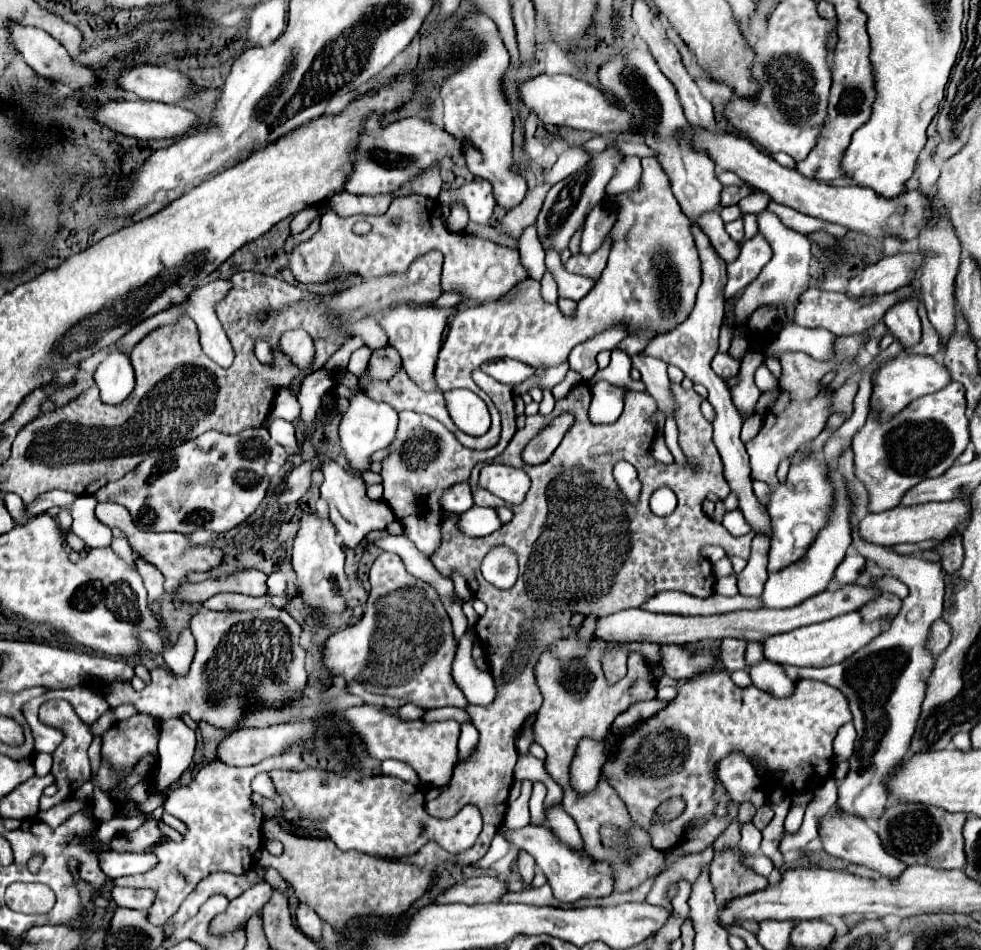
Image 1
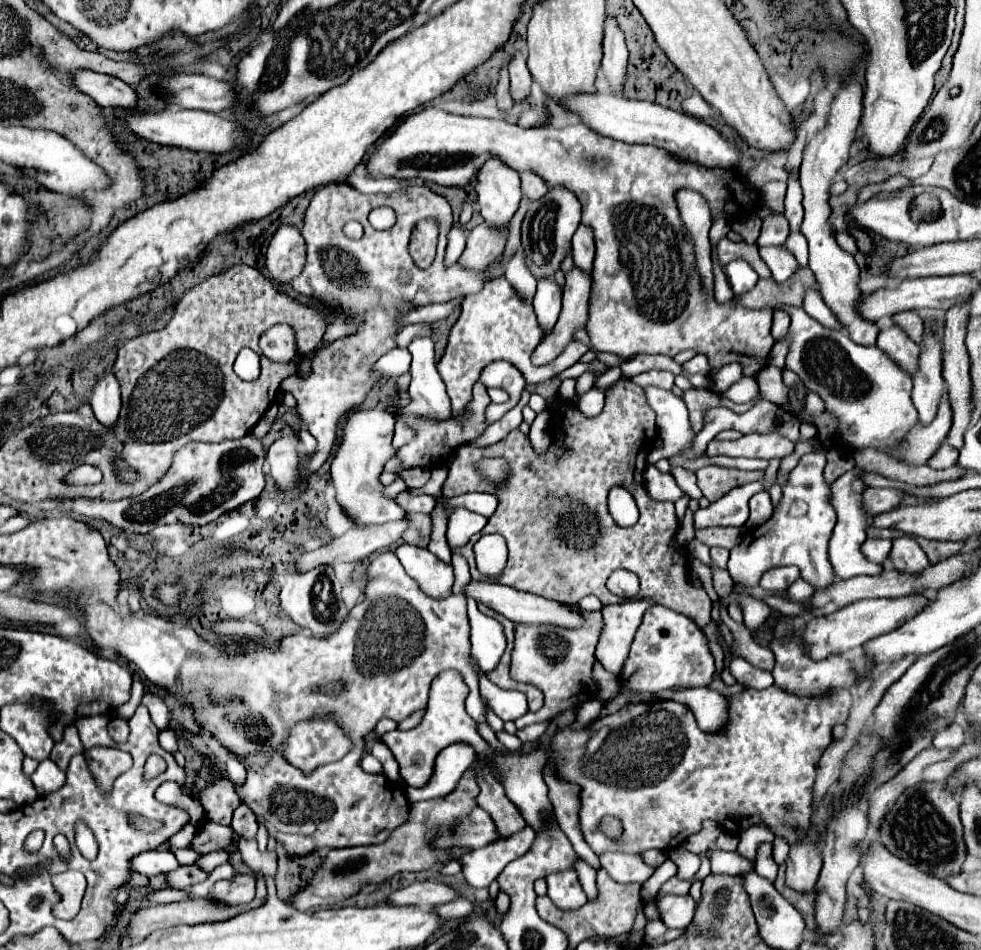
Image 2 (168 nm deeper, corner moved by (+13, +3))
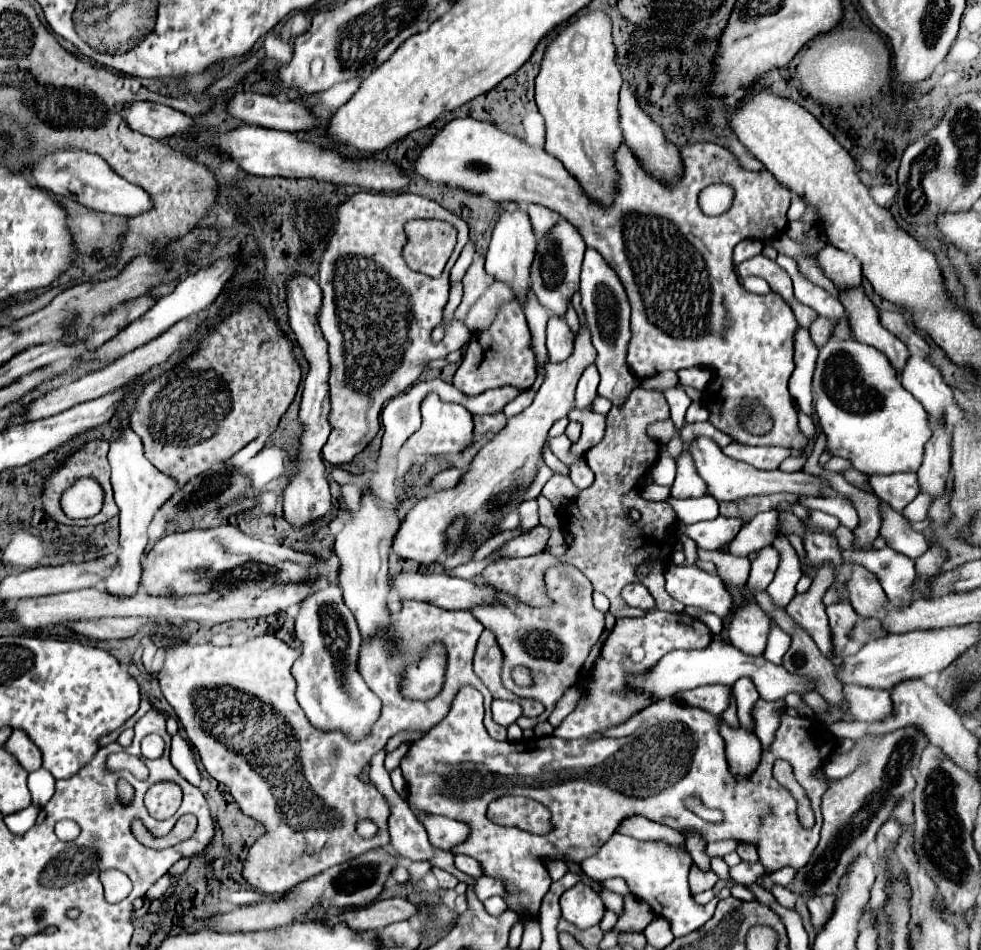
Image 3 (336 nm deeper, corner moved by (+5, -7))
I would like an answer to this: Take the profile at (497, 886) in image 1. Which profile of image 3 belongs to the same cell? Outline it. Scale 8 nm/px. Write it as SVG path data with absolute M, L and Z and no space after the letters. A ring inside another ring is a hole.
M393 897L393 899L375 901L367 907L361 907L361 909L345 911L345 913L337 915L337 919L345 921L351 929L374 933L391 925L391 923L395 923L395 921L411 919L417 913L419 913L419 907L413 905L407 897Z

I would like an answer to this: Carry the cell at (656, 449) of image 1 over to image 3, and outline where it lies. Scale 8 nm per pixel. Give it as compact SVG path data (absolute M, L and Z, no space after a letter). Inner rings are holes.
M654 483L643 487L640 495L651 501L665 501L670 497L670 487L659 486Z

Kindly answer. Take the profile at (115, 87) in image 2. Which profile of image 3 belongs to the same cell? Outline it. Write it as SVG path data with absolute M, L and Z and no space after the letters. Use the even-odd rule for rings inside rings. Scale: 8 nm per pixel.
M147 101L125 103L121 107L121 115L133 131L139 131L153 139L165 139L193 127L193 121L185 113Z

